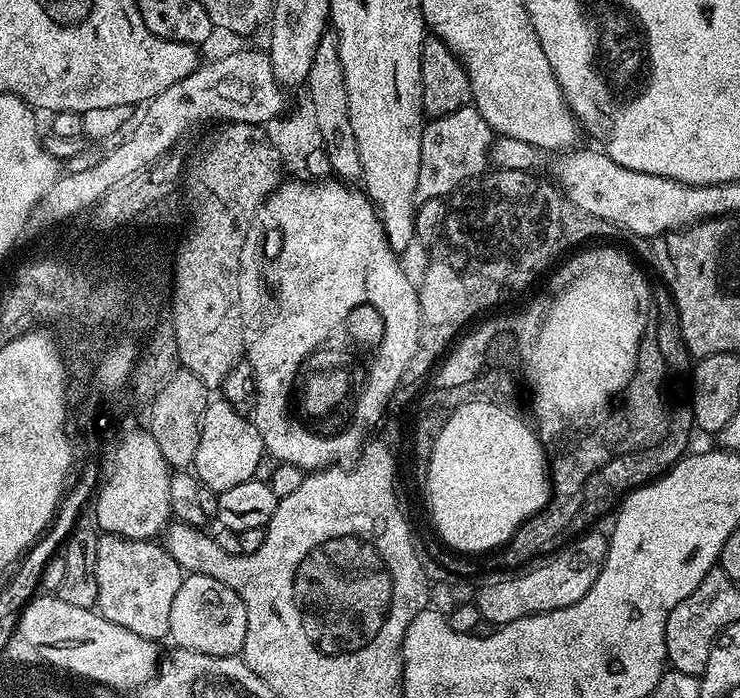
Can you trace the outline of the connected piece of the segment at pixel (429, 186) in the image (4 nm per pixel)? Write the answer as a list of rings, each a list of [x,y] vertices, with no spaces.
[[[475,106],[459,108],[445,116],[429,119],[422,130],[418,193],[451,194],[465,180],[477,179],[489,167],[493,143],[492,128]]]

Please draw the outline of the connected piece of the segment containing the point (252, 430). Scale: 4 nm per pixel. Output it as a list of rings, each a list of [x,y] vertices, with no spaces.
[[[223,398],[211,401],[200,424],[198,454],[194,454],[192,468],[203,487],[217,494],[238,486],[241,482],[253,479],[260,468],[260,459],[265,459],[262,434],[253,426],[245,413],[238,411]]]

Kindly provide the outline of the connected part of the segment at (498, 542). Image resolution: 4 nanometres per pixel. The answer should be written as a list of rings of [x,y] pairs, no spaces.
[[[471,404],[461,408],[444,429],[433,457],[429,489],[439,525],[436,536],[444,544],[448,543],[449,549],[460,554],[499,549],[511,540],[520,524],[548,505],[550,469],[545,450],[540,440],[534,438],[531,427],[525,421],[524,424],[507,407],[499,409],[488,404]]]

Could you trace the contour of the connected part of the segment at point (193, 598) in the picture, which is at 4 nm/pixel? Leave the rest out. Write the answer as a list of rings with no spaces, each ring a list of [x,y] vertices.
[[[185,575],[170,610],[168,636],[176,643],[177,649],[215,656],[234,656],[244,651],[247,629],[246,606],[238,593],[230,590],[230,586],[218,582],[218,578]]]

